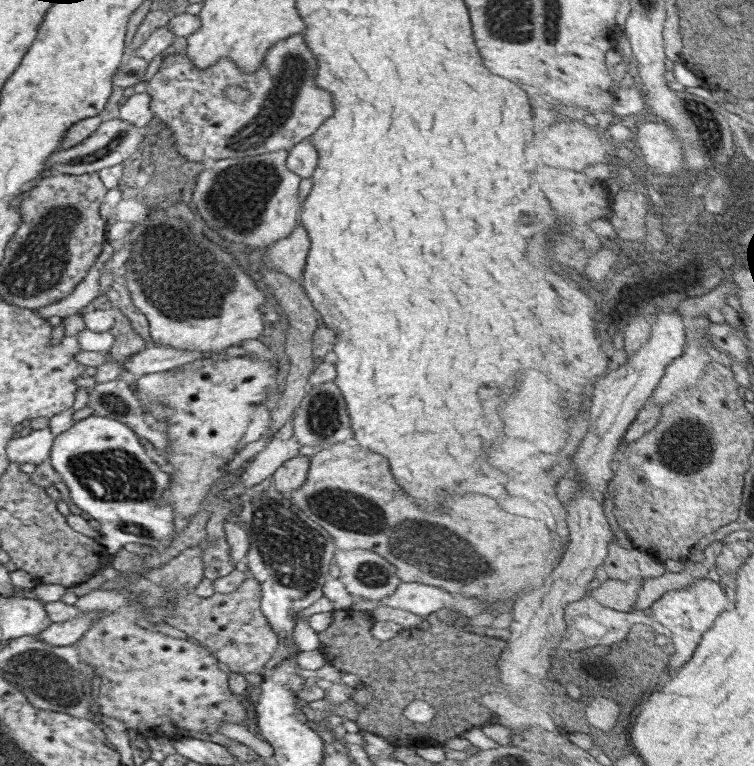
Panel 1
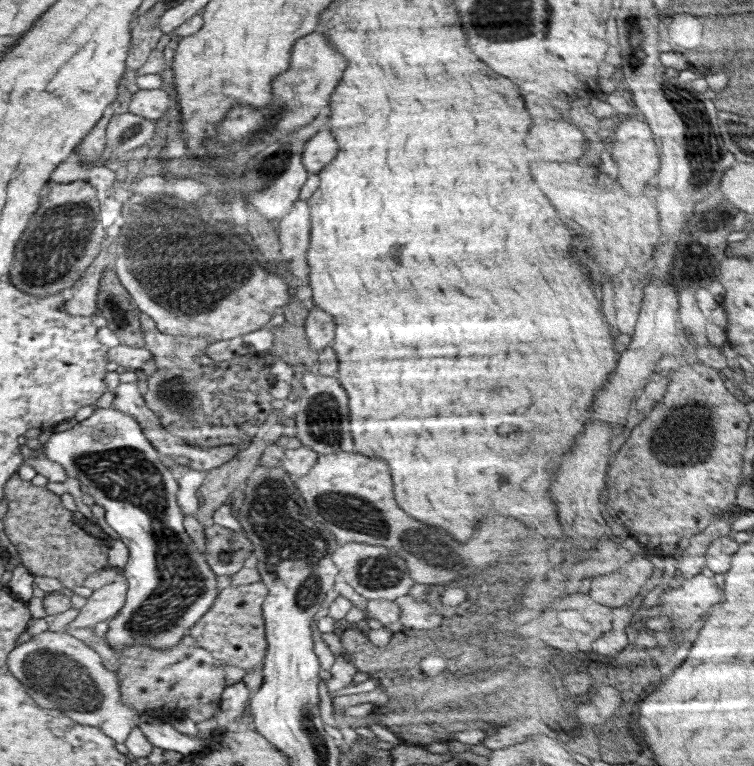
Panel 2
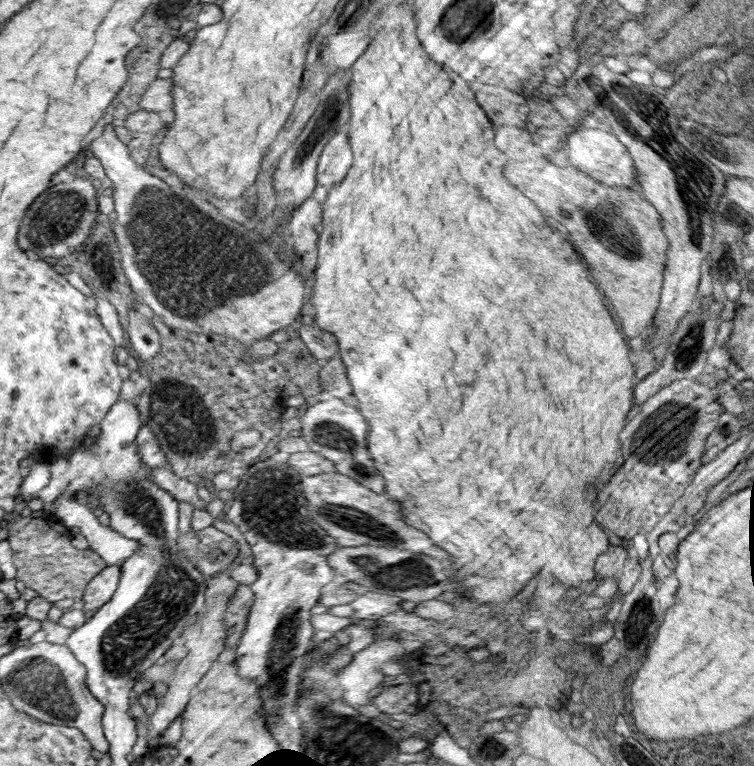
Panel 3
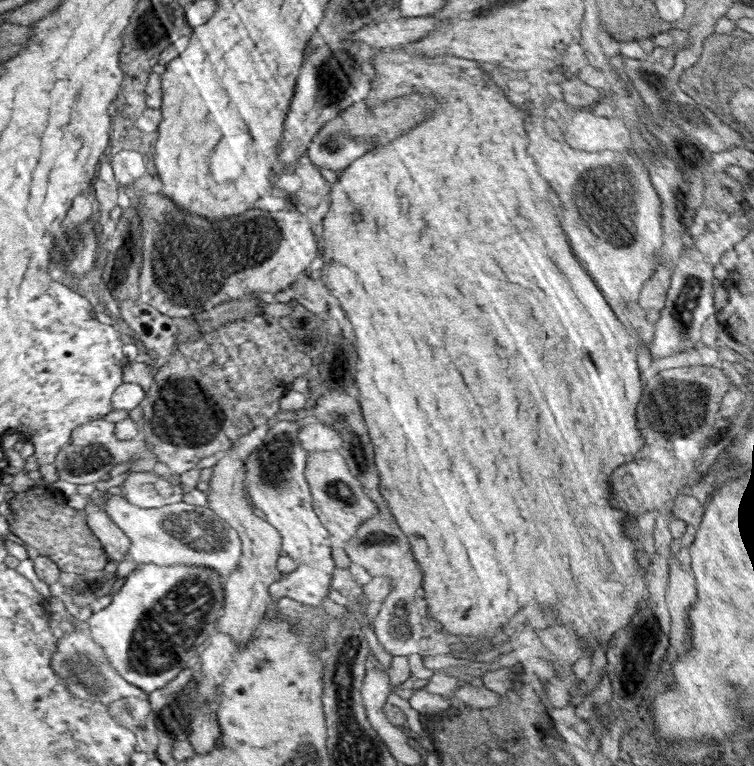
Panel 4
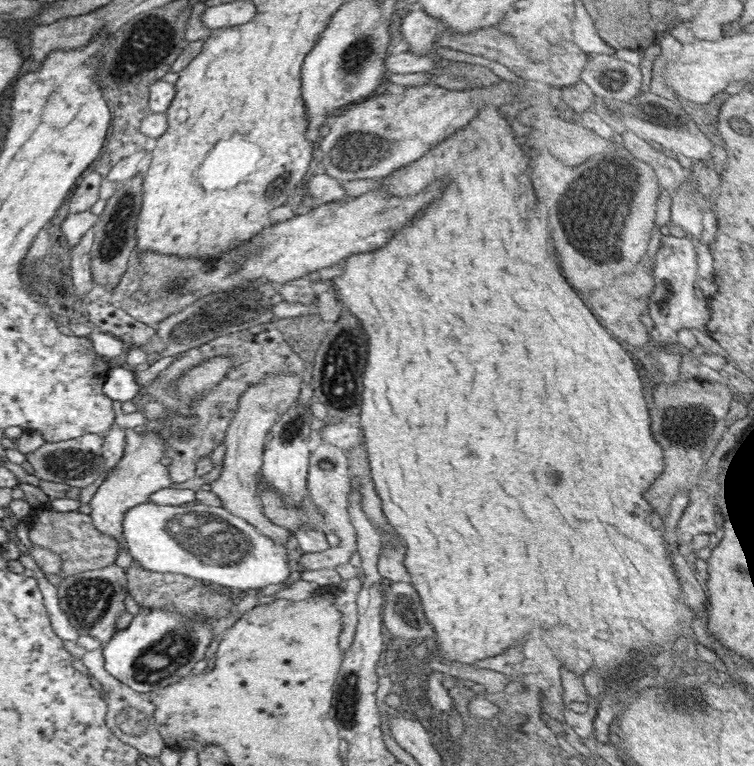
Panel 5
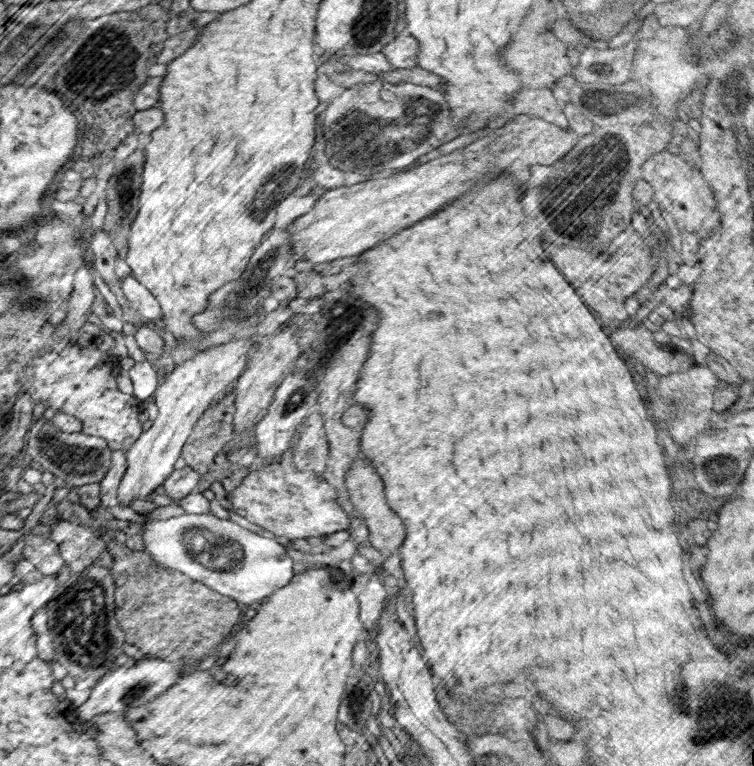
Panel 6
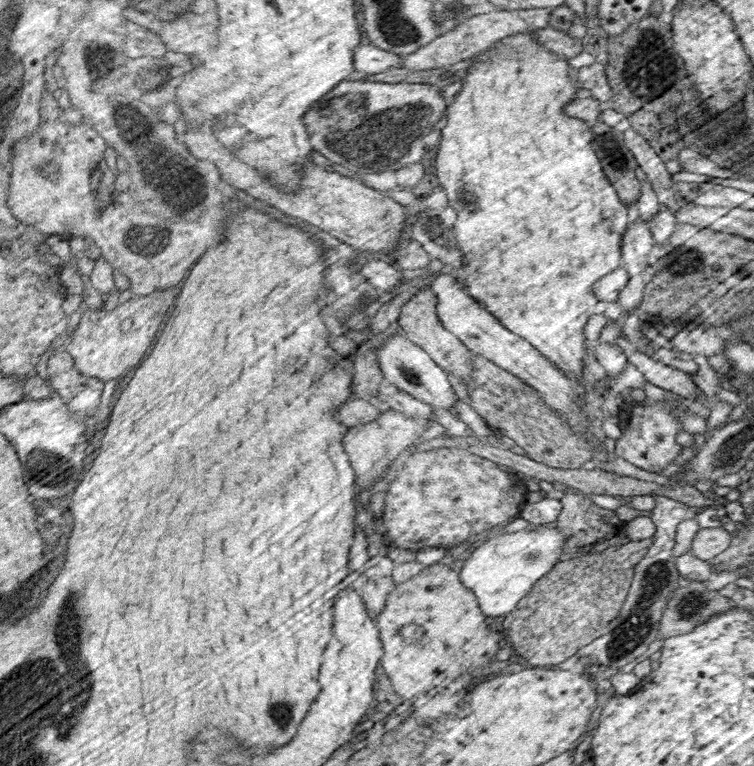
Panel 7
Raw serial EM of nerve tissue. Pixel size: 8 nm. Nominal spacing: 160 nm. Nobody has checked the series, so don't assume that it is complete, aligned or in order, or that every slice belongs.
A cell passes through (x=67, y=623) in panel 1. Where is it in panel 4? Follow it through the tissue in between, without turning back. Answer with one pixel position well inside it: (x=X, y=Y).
(x=115, y=542)

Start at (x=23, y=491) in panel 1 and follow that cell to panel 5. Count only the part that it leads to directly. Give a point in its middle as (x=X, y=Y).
(x=72, y=536)

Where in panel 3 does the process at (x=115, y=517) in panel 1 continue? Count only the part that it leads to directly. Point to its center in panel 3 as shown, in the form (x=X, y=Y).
(x=155, y=599)

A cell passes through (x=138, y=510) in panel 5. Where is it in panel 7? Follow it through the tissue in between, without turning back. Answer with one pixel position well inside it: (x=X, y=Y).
(x=506, y=571)

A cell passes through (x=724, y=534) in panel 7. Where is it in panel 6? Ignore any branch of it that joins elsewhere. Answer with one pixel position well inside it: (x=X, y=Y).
(x=37, y=549)

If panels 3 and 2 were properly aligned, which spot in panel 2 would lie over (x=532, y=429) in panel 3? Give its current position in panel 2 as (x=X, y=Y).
(x=519, y=399)

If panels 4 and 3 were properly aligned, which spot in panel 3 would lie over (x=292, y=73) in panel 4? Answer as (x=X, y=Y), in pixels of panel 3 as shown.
(x=307, y=74)

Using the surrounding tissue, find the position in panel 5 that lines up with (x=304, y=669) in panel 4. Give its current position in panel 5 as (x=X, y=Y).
(x=310, y=668)

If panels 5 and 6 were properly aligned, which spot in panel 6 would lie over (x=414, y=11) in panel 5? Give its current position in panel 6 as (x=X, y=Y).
(x=406, y=15)

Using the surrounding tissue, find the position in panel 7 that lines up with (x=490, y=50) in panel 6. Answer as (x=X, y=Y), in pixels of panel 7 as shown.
(x=256, y=46)

